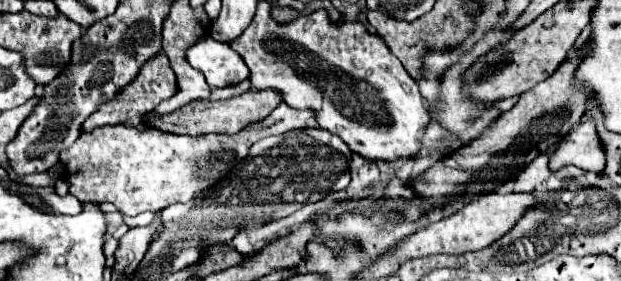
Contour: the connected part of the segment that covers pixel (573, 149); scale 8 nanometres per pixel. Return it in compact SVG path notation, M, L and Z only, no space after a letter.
M595 122L579 124L577 130L571 130L567 140L563 140L555 148L549 158L549 170L557 172L563 166L577 166L585 172L595 172L603 176L605 152Z

